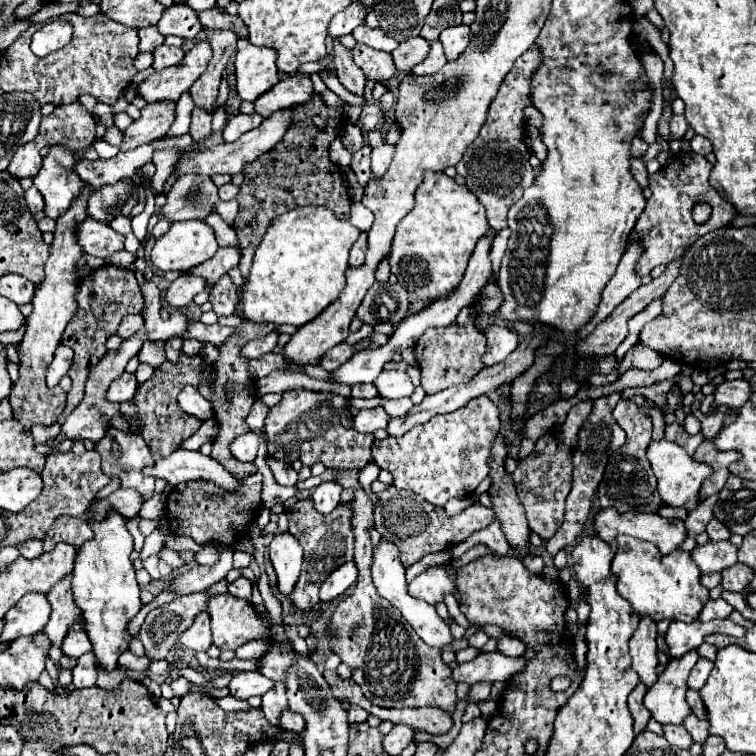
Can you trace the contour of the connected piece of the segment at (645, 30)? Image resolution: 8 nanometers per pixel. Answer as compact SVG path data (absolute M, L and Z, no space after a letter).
M634 17L634 21L632 21L632 31L634 31L636 37L648 41L650 47L660 55L660 59L664 62L663 75L667 84L671 87L671 98L669 103L673 103L677 97L676 90L672 84L674 65L669 57L669 47L662 41L660 29L658 29L654 23L650 23L646 17Z

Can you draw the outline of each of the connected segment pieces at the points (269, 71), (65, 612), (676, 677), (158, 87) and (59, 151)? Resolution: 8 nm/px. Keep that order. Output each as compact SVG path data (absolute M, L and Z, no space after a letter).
M238 39L236 51L236 91L244 101L254 101L278 81L276 69L276 49L256 47L248 39Z
M66 577L66 581L60 581L58 585L54 585L48 591L48 601L52 605L52 613L50 613L50 621L44 627L44 633L48 635L50 643L56 647L62 645L64 637L68 635L68 631L74 623L84 625L82 611L78 609L78 605L74 605L74 599L72 599L70 579L72 577Z
M691 650L666 665L656 685L650 687L644 695L644 705L650 709L652 719L662 725L682 725L684 719L692 713L686 701L686 681L699 659L696 650Z
M208 39L198 41L182 59L182 65L152 73L142 85L140 85L140 95L148 101L178 101L184 91L192 87L192 83L206 71L208 61L212 59L212 49Z
M52 145L48 155L44 157L42 169L34 177L34 187L42 193L46 201L44 213L50 219L62 215L84 187L84 181L74 169L78 159L80 157L74 149L66 145Z

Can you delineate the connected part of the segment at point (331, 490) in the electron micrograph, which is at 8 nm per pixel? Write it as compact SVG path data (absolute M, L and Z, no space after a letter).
M336 481L320 483L312 493L314 507L320 513L330 513L340 503L340 493L342 493L342 485L340 483L336 483Z

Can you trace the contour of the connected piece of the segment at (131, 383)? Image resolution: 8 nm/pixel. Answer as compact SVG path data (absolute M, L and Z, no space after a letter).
M124 371L118 379L112 381L112 385L108 387L108 399L110 401L116 401L116 403L124 403L124 401L130 401L134 397L138 389L138 381L136 381L136 375L134 373L128 373Z

